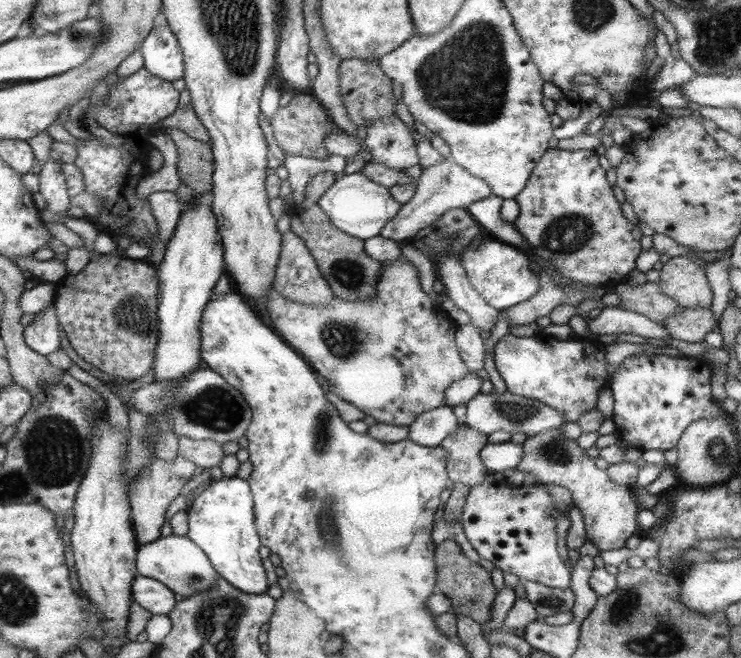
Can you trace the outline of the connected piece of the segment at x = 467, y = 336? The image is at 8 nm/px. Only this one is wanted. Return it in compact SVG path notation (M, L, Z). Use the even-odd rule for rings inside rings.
M461 325L455 332L455 346L457 346L457 352L461 356L461 360L465 362L467 370L469 370L468 376L476 376L475 372L483 368L483 354L484 346L481 342L481 335L473 326Z

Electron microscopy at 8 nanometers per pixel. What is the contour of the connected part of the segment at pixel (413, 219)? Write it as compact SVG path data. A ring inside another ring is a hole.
M449 157L445 158L437 164L421 168L421 174L415 181L413 196L401 205L391 220L383 224L378 235L401 243L435 222L445 211L453 208L465 209L465 206L469 206L471 202L486 198L490 194L492 194L491 190L483 180L473 177Z

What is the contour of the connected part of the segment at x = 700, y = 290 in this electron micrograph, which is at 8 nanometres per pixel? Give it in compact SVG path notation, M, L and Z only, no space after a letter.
M674 256L662 264L656 283L680 308L710 308L712 292L702 268L686 256Z

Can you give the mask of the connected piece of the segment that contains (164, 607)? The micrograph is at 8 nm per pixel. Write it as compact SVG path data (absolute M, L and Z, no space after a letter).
M137 576L132 581L133 601L152 615L167 614L175 606L174 594L157 579Z

